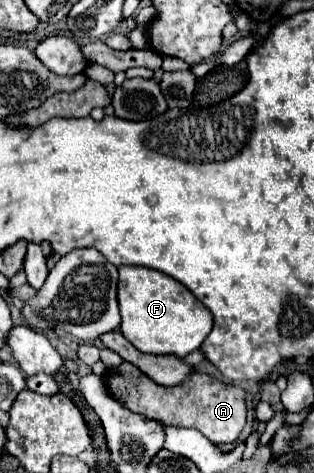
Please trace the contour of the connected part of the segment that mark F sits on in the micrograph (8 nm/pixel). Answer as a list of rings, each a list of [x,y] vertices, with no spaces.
[[[119,267],[119,307],[121,307],[121,333],[143,353],[153,355],[179,355],[185,357],[193,349],[201,347],[205,337],[213,329],[211,311],[179,281],[173,277],[147,269],[147,267]]]

